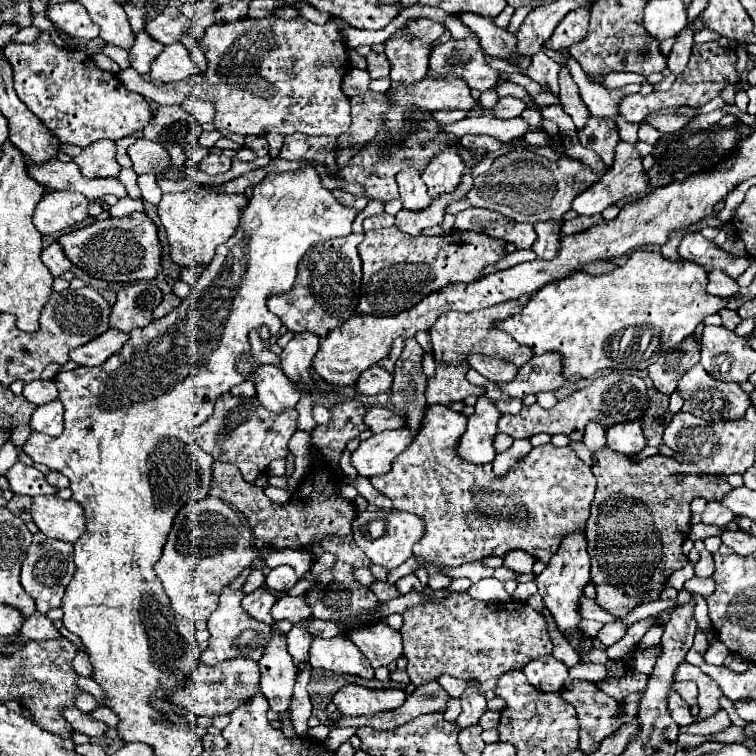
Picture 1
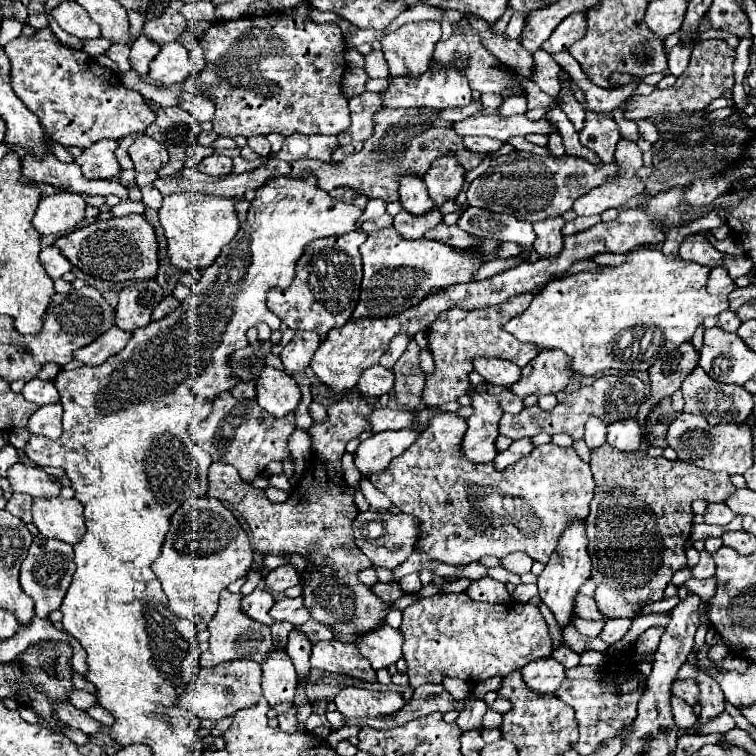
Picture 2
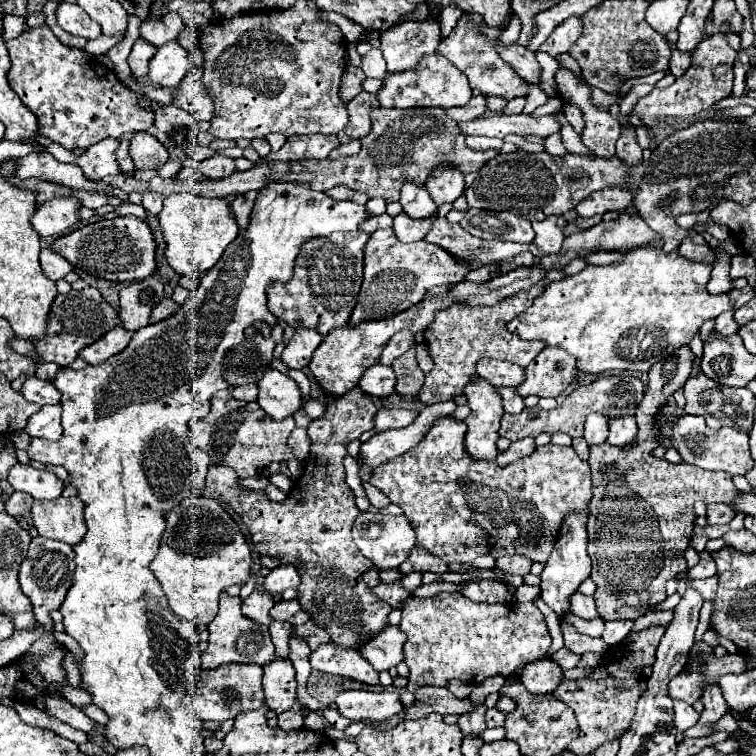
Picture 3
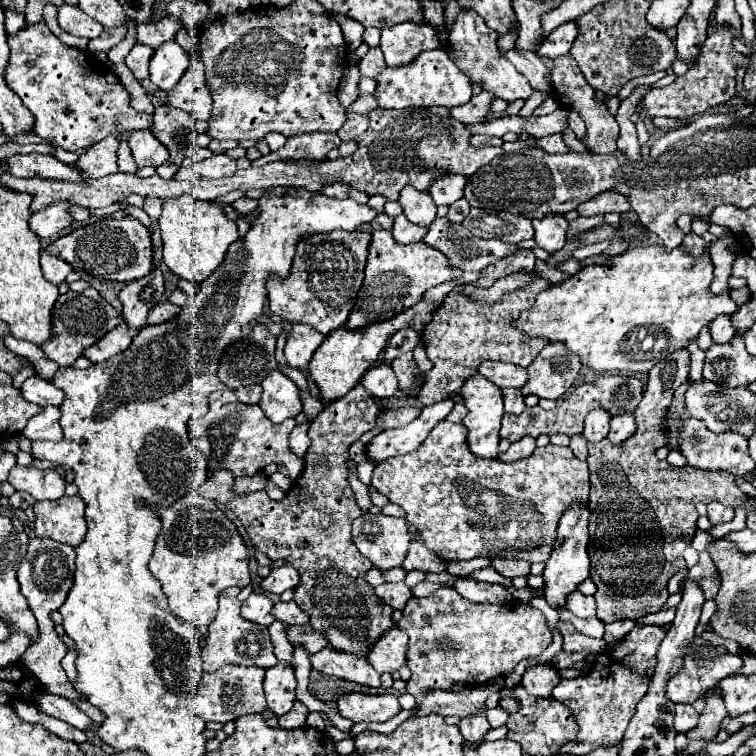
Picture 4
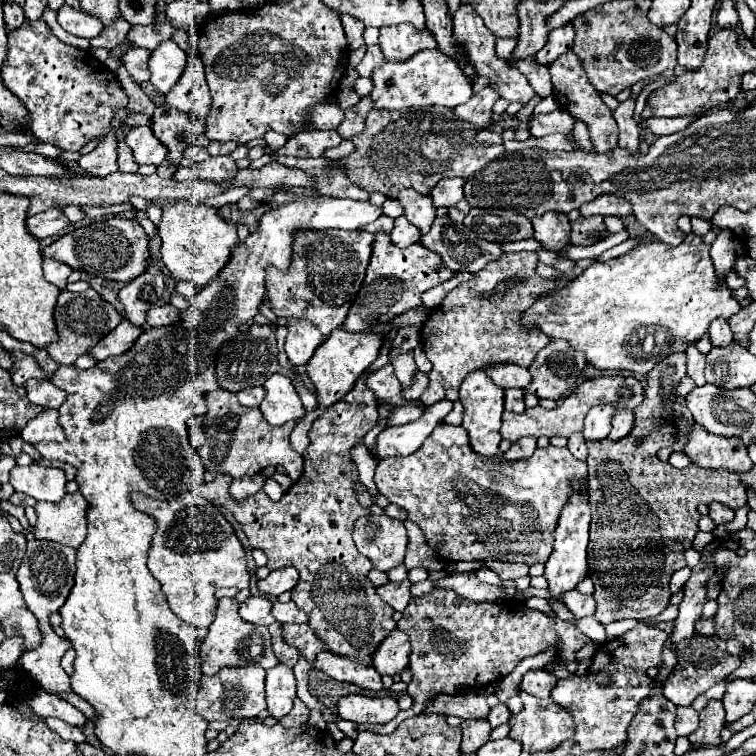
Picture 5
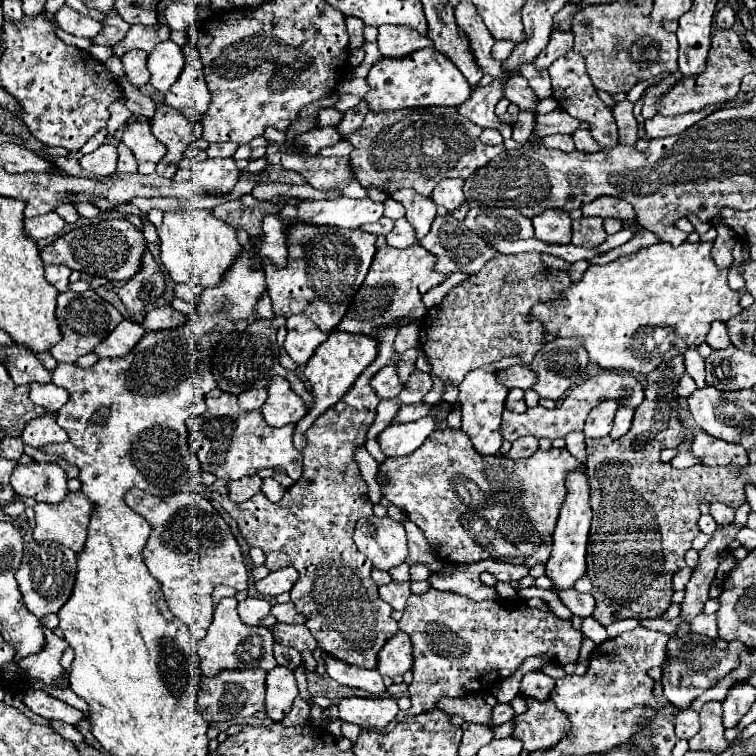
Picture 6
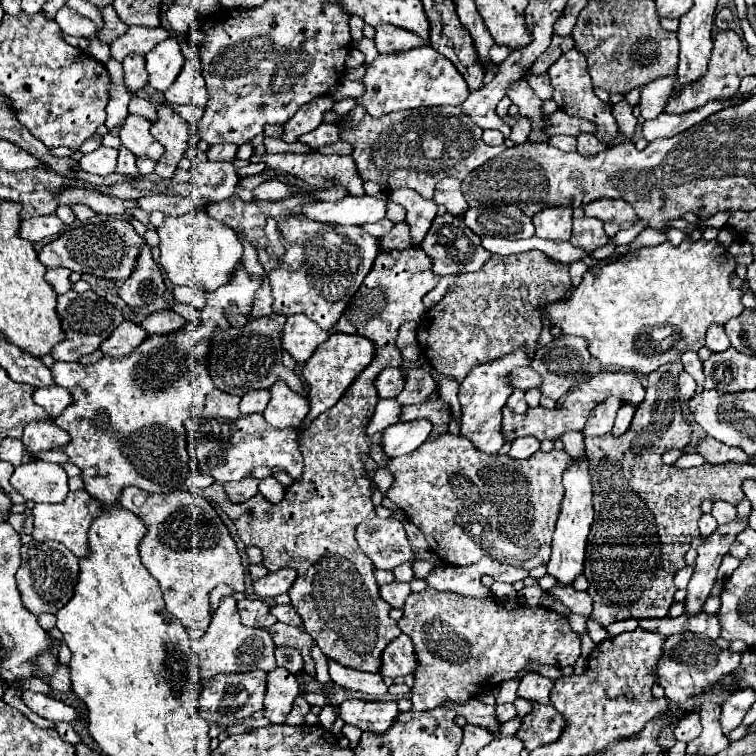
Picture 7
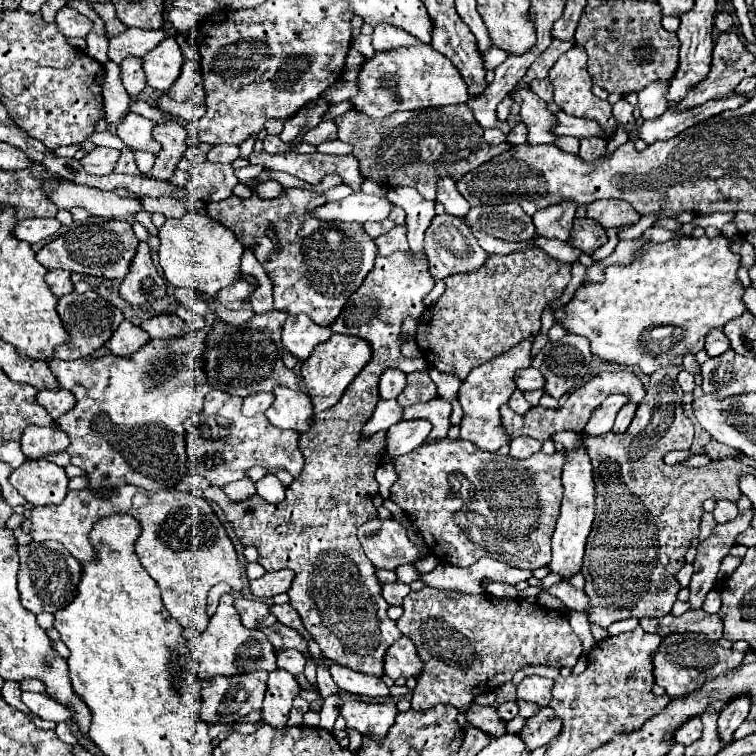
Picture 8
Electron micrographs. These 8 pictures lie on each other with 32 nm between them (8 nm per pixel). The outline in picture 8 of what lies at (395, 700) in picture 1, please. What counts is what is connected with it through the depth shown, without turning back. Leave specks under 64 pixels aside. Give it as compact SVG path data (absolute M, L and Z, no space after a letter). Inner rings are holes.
M360 700L344 702L340 708L340 716L346 720L346 724L360 734L370 734L376 740L382 740L388 732L388 728L394 724L398 710L392 702L382 704L368 704Z

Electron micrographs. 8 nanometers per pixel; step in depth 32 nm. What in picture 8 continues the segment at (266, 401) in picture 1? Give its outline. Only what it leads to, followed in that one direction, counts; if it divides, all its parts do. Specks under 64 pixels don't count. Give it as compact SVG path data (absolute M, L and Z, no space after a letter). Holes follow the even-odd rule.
M278 384L274 388L274 402L266 410L266 418L276 428L306 432L312 426L312 402L306 392L296 392Z

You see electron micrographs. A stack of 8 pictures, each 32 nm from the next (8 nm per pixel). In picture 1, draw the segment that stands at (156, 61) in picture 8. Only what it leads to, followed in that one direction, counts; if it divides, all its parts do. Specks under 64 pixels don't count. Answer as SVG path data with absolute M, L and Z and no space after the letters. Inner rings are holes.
M182 42L170 44L164 48L164 52L152 62L152 70L150 70L150 78L154 82L176 82L176 80L184 80L188 76L194 76L198 70L186 50L186 46Z

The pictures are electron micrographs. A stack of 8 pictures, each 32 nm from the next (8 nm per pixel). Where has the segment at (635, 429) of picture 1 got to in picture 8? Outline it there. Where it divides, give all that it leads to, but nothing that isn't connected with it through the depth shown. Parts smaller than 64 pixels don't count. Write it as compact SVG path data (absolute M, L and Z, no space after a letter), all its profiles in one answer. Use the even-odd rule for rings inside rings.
M628 402L626 406L622 406L620 412L618 412L618 416L616 416L616 422L614 422L612 432L614 432L614 434L626 432L626 428L630 426L630 422L632 422L632 418L634 418L634 412L636 412L636 404Z

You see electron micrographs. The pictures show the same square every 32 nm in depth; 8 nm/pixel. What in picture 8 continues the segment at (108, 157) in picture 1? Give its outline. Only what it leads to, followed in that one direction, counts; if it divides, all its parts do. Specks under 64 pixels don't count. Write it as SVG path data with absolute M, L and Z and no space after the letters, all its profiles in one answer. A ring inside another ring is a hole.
M94 148L90 154L86 154L80 164L88 174L110 174L116 166L116 160L120 156L120 150L112 150L112 148Z

